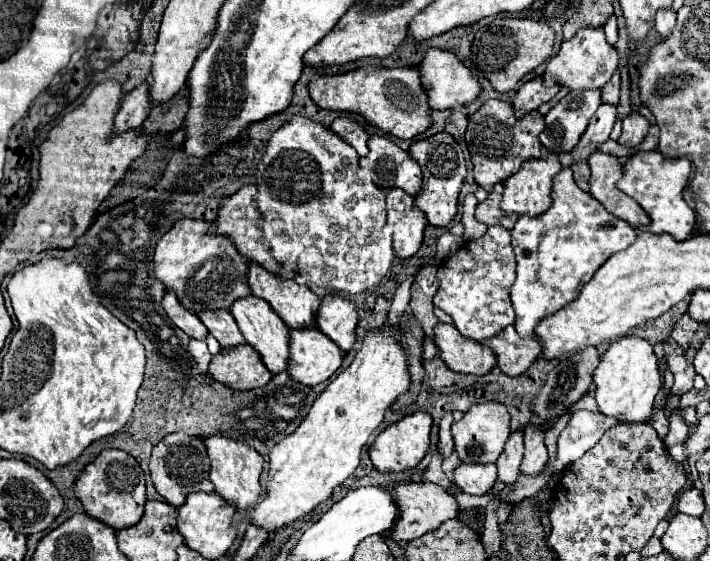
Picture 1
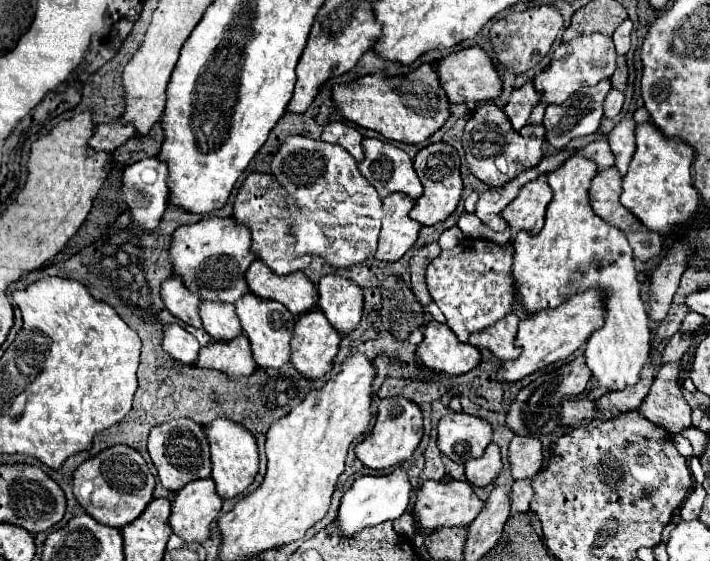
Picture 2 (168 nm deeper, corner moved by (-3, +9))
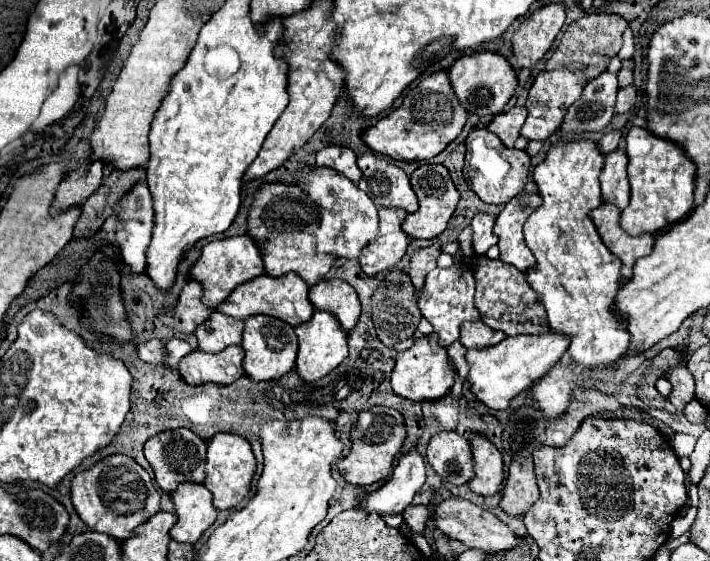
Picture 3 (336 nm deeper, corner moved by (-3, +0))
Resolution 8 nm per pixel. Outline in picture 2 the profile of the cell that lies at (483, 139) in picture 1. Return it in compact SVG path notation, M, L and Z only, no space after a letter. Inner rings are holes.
M485 103L479 107L465 125L461 143L469 171L489 187L505 187L521 171L535 167L541 161L541 143L545 141L543 125L525 125L521 131L513 131L503 109Z

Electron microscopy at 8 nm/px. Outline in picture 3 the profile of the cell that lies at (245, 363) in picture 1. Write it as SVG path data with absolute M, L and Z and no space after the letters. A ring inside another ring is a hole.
M229 346L217 354L193 350L179 362L179 374L187 384L233 384L243 378L243 350L241 346Z

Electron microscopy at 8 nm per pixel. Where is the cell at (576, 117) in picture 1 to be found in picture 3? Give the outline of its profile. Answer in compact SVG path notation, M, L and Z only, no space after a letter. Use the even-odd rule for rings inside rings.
M603 72L601 76L593 78L583 96L569 106L559 132L579 136L583 132L599 132L603 130L613 118L613 104L617 96L617 76L611 72Z

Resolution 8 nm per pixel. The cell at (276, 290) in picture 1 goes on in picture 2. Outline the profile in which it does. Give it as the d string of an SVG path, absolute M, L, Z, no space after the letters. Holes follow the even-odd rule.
M253 261L245 273L249 293L283 303L293 315L303 315L317 305L317 285L303 271L289 275L273 273L263 261Z

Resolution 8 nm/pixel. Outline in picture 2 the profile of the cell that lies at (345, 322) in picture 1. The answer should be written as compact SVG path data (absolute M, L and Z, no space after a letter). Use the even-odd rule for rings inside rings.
M331 273L319 279L319 307L329 323L343 335L351 333L363 315L363 291L351 279Z

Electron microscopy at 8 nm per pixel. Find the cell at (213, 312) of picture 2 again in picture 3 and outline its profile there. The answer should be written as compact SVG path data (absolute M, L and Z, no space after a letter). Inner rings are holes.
M213 310L209 320L197 326L195 330L199 348L205 352L221 352L227 346L241 344L241 334L243 334L243 322L225 316L219 310Z

